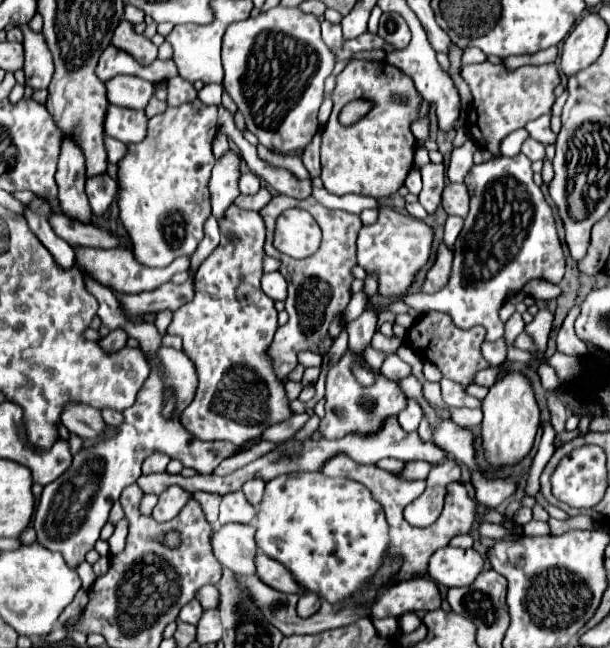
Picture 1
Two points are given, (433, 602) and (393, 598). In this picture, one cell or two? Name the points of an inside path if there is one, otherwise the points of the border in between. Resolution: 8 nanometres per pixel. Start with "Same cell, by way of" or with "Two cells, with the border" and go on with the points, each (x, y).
Same cell, by way of (425, 595)

